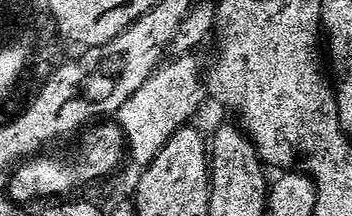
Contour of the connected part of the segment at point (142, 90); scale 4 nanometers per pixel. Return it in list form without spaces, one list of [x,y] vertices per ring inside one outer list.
[[[190,52],[164,60],[113,114],[124,133],[129,161],[131,159],[135,167],[149,164],[157,151],[161,151],[163,144],[171,138],[173,131],[188,124],[192,120],[191,116],[198,111],[199,104],[205,101],[205,81],[195,56],[194,52]]]

